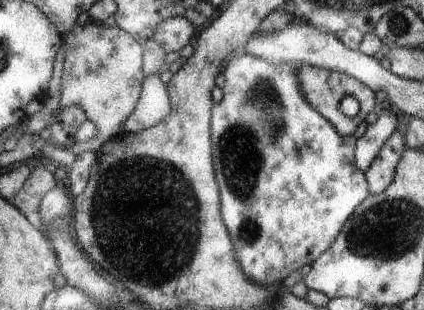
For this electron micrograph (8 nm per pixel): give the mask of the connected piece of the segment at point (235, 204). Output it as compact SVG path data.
M249 54L230 55L223 64L223 95L221 100L213 104L210 111L209 133L211 141L211 161L213 161L213 173L215 173L215 181L219 187L219 211L221 211L221 219L227 227L229 239L233 243L235 249L235 263L241 269L241 273L245 275L245 279L261 283L261 285L273 285L273 283L282 283L285 277L290 273L297 272L303 265L310 264L315 261L325 251L329 249L329 245L335 241L335 237L339 233L343 223L347 221L347 217L353 213L355 207L367 197L367 185L364 179L364 173L355 167L353 161L353 150L356 138L353 134L349 136L340 136L335 128L328 121L317 113L308 101L303 99L299 85L297 85L297 77L295 77L296 67L283 63L269 63L261 57L255 57Z

